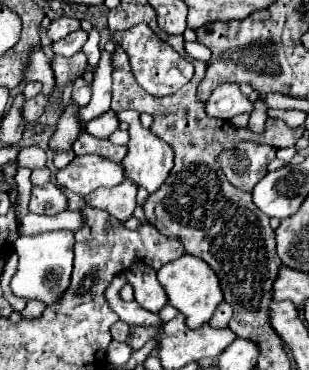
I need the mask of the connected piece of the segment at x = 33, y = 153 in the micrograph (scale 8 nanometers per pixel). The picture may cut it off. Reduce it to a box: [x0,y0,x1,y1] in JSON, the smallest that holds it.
[17,146,47,170]

